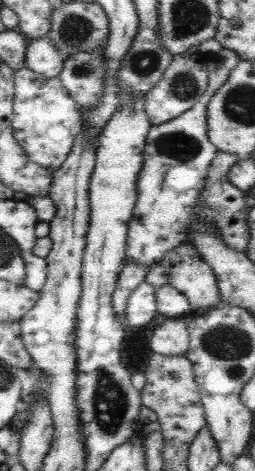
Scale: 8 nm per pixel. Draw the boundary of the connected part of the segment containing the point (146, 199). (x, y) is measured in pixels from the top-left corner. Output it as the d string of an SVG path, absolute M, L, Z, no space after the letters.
M223 48L208 56L207 87L193 106L179 116L151 125L142 150L142 165L137 173L136 201L129 217L126 229L124 256L132 258L141 268L158 264L162 256L183 242L189 242L189 217L192 206L205 184L206 172L211 159L216 155L216 148L209 142L206 133L206 106L211 95L227 81L229 72L237 64L238 56L232 50Z

